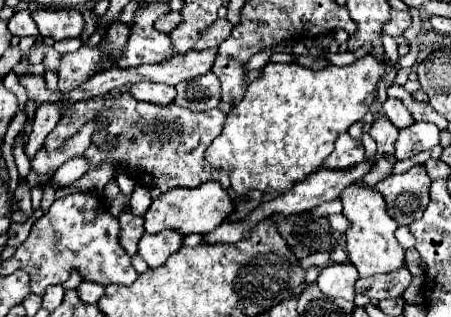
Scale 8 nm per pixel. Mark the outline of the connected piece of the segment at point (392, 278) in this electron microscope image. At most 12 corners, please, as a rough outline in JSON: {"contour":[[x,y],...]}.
{"contour":[[411,272],[359,278],[355,292],[371,300],[401,298]]}

